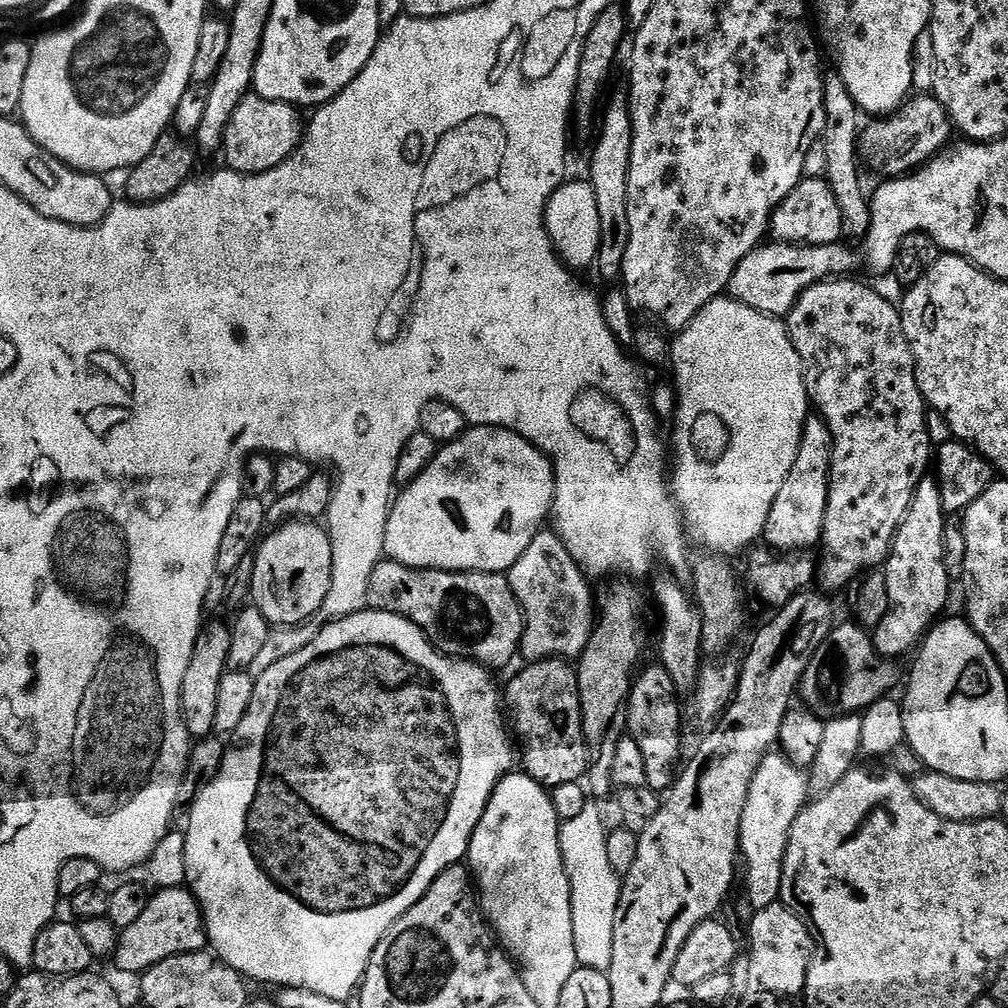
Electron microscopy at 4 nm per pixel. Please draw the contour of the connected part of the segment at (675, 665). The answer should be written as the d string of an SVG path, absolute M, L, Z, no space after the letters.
M660 576L652 584L652 596L660 611L660 656L658 662L674 678L674 686L681 694L696 687L702 667L702 618L693 597L672 576Z

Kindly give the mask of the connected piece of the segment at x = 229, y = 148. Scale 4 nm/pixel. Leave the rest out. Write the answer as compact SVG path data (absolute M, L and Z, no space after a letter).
M249 94L244 101L230 114L230 120L224 130L223 167L230 172L240 172L244 176L262 174L274 170L286 158L292 156L302 139L302 120L295 107L273 100L263 100L261 96Z

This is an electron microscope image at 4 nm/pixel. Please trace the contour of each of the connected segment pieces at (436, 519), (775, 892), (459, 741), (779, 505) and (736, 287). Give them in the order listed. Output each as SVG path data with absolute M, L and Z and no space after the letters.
M483 426L469 427L457 440L443 445L437 451L436 457L418 474L418 478L403 489L404 492L395 497L388 513L386 522L386 534L384 535L384 556L389 560L405 564L408 568L437 568L439 572L498 572L507 573L509 568L522 558L526 546L545 527L544 519L549 519L552 510L552 499L556 496L556 473L554 465L544 453L532 445L528 440L523 440L518 434L514 434L505 428L485 428Z
M780 752L764 756L747 792L746 806L740 823L740 856L746 864L746 898L753 911L765 909L779 901L782 862L794 819L807 805L810 793L808 775L793 766Z
M365 610L365 611L363 611L363 612L355 612L355 613L354 613L354 615L352 615L352 616L341 616L341 617L340 617L340 619L338 619L338 620L333 620L333 621L331 621L331 622L328 622L328 623L325 623L325 624L324 624L324 625L323 625L323 627L321 627L321 628L320 628L320 629L319 629L319 631L317 631L317 634L316 634L316 637L314 637L314 638L313 638L313 640L311 640L311 641L310 641L310 643L308 643L308 644L307 644L307 645L306 645L306 646L305 646L305 648L303 648L303 649L302 649L302 650L298 650L298 652L297 652L297 653L294 653L294 654L290 654L290 656L289 656L289 657L283 657L283 658L282 658L282 659L280 659L280 660L273 660L273 661L271 661L271 663L269 663L269 664L268 664L268 666L269 666L269 668L268 668L268 669L266 669L266 670L265 670L265 672L264 672L264 673L262 673L262 674L261 674L261 676L260 676L260 677L259 677L259 676L258 676L258 675L257 675L257 676L256 676L256 677L255 677L255 680L254 680L254 694L253 694L253 695L252 695L252 701L251 701L251 702L250 702L250 706L249 706L249 707L248 707L248 709L247 709L247 710L246 710L246 714L245 714L245 715L244 715L244 717L243 717L243 718L242 718L242 722L241 722L241 723L240 723L240 724L239 724L239 726L238 726L238 727L236 727L236 731L235 731L235 733L234 733L234 739L236 739L236 741L234 741L234 742L233 742L233 744L230 744L230 747L229 747L229 748L228 748L228 749L227 749L227 751L225 751L225 754L224 754L224 761L223 761L223 762L222 762L222 766L221 766L221 767L220 767L220 773L218 773L218 774L217 774L217 776L216 776L216 777L215 777L215 778L214 778L214 782L210 782L210 783L209 783L209 784L208 784L208 785L207 785L207 786L206 786L206 790L202 790L202 791L201 791L201 792L199 792L199 793L198 793L198 795L196 795L196 796L195 796L195 797L194 797L194 799L193 799L193 800L192 800L192 801L191 801L191 804L192 804L192 813L190 813L190 814L189 814L189 816L188 816L188 830L187 830L187 829L186 829L186 831L185 831L185 832L184 832L184 833L183 833L183 835L184 835L184 840L185 840L185 878L186 878L186 884L187 884L187 887L188 887L188 888L189 888L189 889L190 889L190 890L191 890L191 892L192 892L192 893L193 893L193 894L194 894L194 895L195 895L195 896L196 896L196 901L198 901L198 902L199 902L199 903L200 903L200 909L201 909L201 910L202 910L202 914L203 914L203 915L204 915L204 929L206 929L206 931L207 931L207 932L208 932L208 942L209 942L209 945L210 945L210 948L211 948L211 951L212 951L212 952L213 952L213 953L215 953L215 955L217 955L217 956L219 956L219 957L220 957L220 959L221 959L221 960L223 960L223 961L224 961L224 963L225 963L225 964L228 964L228 965L230 965L230 967L232 967L232 968L233 968L233 969L234 969L234 971L236 971L236 972L238 972L238 973L240 973L240 975L241 975L241 976L243 976L243 977L248 977L248 978L250 978L250 979L256 979L256 980L260 980L260 981L261 981L261 983L262 983L262 984L263 984L263 985L264 985L264 986L270 986L270 984L276 984L276 985L275 985L275 986L279 986L279 987L280 987L280 988L288 988L288 987L294 987L294 988L301 988L301 989L302 989L302 990L308 990L308 991L312 991L312 992L317 992L317 993L318 993L318 994L320 994L320 995L324 995L324 996L325 996L325 997L326 997L326 998L328 998L328 999L332 999L332 1000L338 1000L338 1001L345 1001L345 1002L348 1002L348 1001L351 1001L351 999L350 999L350 998L351 998L351 996L352 996L352 999L353 999L353 997L355 997L355 996L356 996L356 995L357 995L357 992L358 992L358 989L359 989L359 987L360 987L360 985L361 985L361 983L362 983L362 981L363 981L363 978L364 978L364 975L365 975L365 974L366 974L366 970L367 970L367 969L368 969L368 963L369 963L369 962L370 962L370 958L371 958L371 957L372 957L372 955L373 955L373 954L374 954L374 950L375 950L375 949L376 949L376 947L377 947L377 946L378 946L378 942L379 942L379 941L380 941L380 940L381 940L381 938L382 938L382 937L384 937L384 936L385 936L385 934L387 934L387 933L388 933L388 931L389 931L389 930L390 930L390 926L394 926L394 922L395 922L395 921L396 921L396 920L397 920L397 919L398 919L398 918L402 918L402 914L406 914L406 910L410 910L410 909L411 909L411 908L413 908L413 907L414 907L414 905L416 905L416 904L417 904L417 902L418 902L418 901L419 901L419 900L420 900L420 899L421 899L421 898L422 898L422 894L426 894L426 890L427 890L427 889L428 889L428 888L429 888L429 886L431 886L431 884L432 884L432 883L433 883L433 882L434 882L434 878L438 878L438 874L442 874L442 870L446 870L446 869L447 869L447 868L448 868L448 867L449 867L449 866L451 866L451 865L452 865L452 864L459 864L459 863L461 863L461 861L463 861L463 860L464 860L464 859L465 859L465 857L467 857L467 855L468 855L468 844L469 844L469 842L471 842L471 840L472 840L472 835L473 835L473 834L474 834L474 830L475 830L475 829L476 829L476 827L477 827L477 826L478 826L478 822L479 822L479 821L480 821L480 819L481 819L481 818L482 818L482 814L483 814L483 813L484 813L484 811L485 811L485 810L486 810L486 806L487 806L487 805L488 805L488 799L489 799L489 798L491 798L491 796L492 796L492 792L493 792L493 791L494 791L494 790L495 790L495 788L496 788L496 783L497 783L497 782L498 782L498 781L500 781L500 780L501 780L501 779L502 779L502 778L503 778L503 777L504 777L504 776L507 776L507 775L508 775L508 773L509 773L509 772L511 772L511 771L513 771L513 768L514 768L514 740L513 740L513 737L512 737L512 736L511 736L511 735L510 735L510 728L509 728L509 725L508 725L508 724L507 724L507 723L506 723L506 712L505 712L505 709L504 709L504 708L503 708L503 707L502 707L502 692L501 692L501 689L500 689L500 692L499 692L499 690L498 690L498 689L496 689L496 688L495 688L495 686L494 686L494 685L492 685L492 684L491 684L491 680L492 680L492 676L493 676L493 673L492 673L492 672L491 672L491 671L489 671L489 669L487 669L487 668L485 668L485 667L484 667L484 665L482 665L482 664L473 664L473 663L472 663L472 661L470 661L470 660L461 660L461 659L459 659L459 658L453 658L453 657L451 657L451 656L445 656L445 655L444 655L444 653L442 653L442 652L440 652L440 651L438 651L438 650L437 650L437 648L436 648L436 647L434 647L434 645L432 645L432 643L430 643L430 641L429 641L429 640L428 640L428 637L427 637L427 636L425 636L425 634L424 634L424 632L423 632L423 631L422 631L422 629L420 629L420 628L419 628L419 627L418 627L418 626L414 626L414 622L410 622L410 621L409 621L409 620L407 620L407 619L406 619L406 618L402 618L402 617L401 617L401 616L395 616L395 615L394 615L394 614L390 614L390 613L389 613L389 612L374 612L374 611L371 611L371 610Z
M809 415L804 423L794 466L790 466L790 474L786 474L786 482L782 482L782 490L778 490L778 498L774 498L774 506L770 506L770 514L766 518L762 540L773 552L803 552L815 549L819 545L820 535L824 529L831 465L830 430L819 415Z
M761 243L760 247L746 254L742 262L738 262L738 270L734 270L728 283L727 295L754 310L766 313L767 316L787 317L788 311L794 307L797 298L811 284L833 278L844 278L851 273L848 271L852 268L852 252L844 247L843 243L826 246Z

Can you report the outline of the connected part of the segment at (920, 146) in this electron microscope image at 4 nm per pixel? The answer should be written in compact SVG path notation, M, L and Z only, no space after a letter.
M931 94L915 96L913 95L905 100L895 112L890 112L887 116L868 122L872 124L865 123L863 125L858 141L858 156L863 167L865 169L868 167L872 172L877 172L880 178L907 176L915 172L923 164L927 164L937 152L941 151L949 143L948 135L953 135L954 129L951 120L948 118L948 112L936 101L935 96Z

